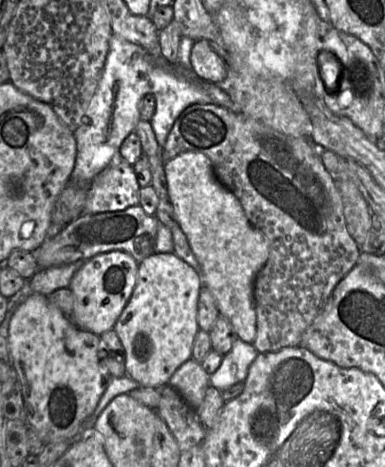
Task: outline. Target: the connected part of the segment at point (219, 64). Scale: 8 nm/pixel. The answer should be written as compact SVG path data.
M196 40L190 55L192 70L210 83L220 84L226 80L229 68L225 60L210 46L208 41Z

